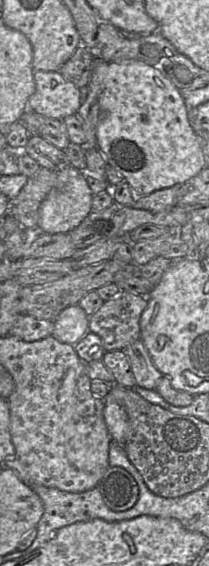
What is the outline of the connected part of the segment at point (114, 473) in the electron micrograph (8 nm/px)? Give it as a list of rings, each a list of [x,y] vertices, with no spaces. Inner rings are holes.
[[[109,466],[98,483],[105,504],[114,511],[130,509],[139,498],[139,488],[130,473],[122,467]]]

